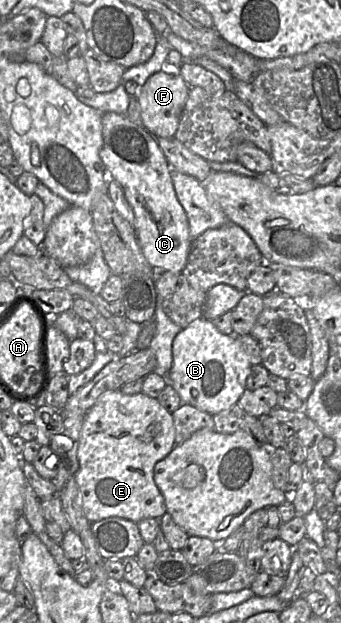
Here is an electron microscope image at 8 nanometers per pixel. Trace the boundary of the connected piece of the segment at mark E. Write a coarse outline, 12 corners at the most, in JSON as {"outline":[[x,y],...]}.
{"outline":[[156,398],[85,415],[75,481],[91,523],[167,511],[154,466],[175,446]]}

